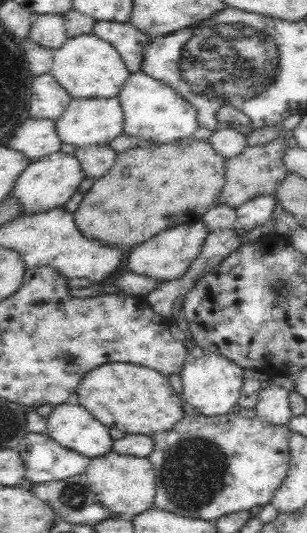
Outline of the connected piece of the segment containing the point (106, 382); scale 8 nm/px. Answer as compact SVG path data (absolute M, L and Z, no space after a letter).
M112 362L95 367L85 373L75 389L78 404L109 428L115 427L125 434L143 434L165 431L183 417L183 397L176 395L161 372L141 365Z

